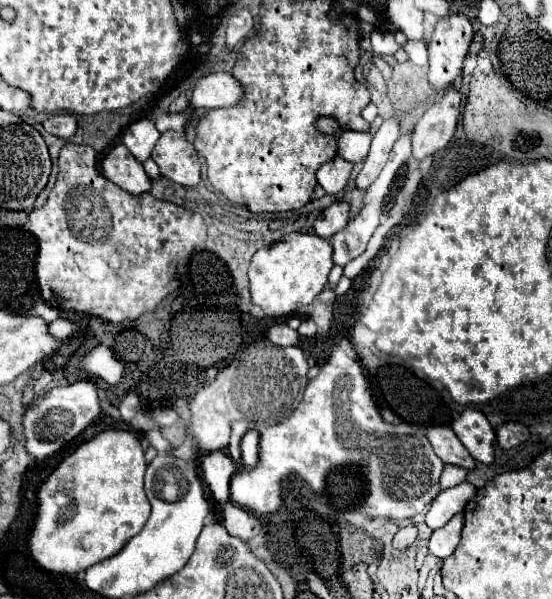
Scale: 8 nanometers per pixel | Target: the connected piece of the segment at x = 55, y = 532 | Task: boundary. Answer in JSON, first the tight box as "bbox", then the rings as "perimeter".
{"bbox":[28,431,150,575],"perimeter":[[[102,431],[96,435],[96,439],[80,445],[54,469],[54,473],[40,487],[36,525],[28,539],[34,559],[48,571],[74,575],[102,559],[116,555],[124,543],[144,527],[150,515],[150,503],[144,493],[144,471],[144,449],[132,431]]]}

